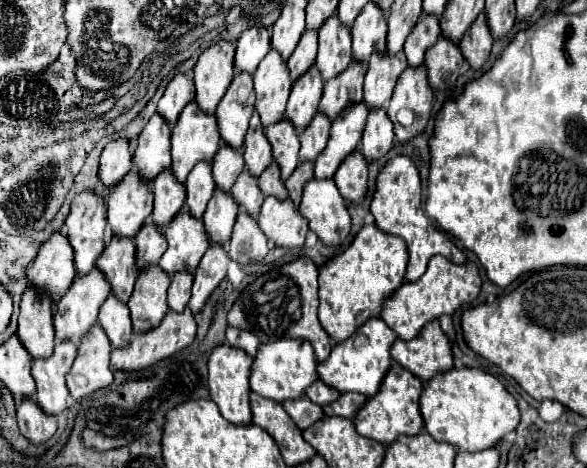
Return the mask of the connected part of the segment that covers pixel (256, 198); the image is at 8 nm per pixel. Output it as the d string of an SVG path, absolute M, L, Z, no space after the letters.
M243 171L239 175L239 179L235 181L233 189L231 189L231 195L233 199L237 201L239 207L245 207L245 211L251 215L251 217L257 217L259 211L261 211L261 205L265 201L265 197L261 195L259 191L259 185L257 185L257 179L253 175L249 175L247 171Z

